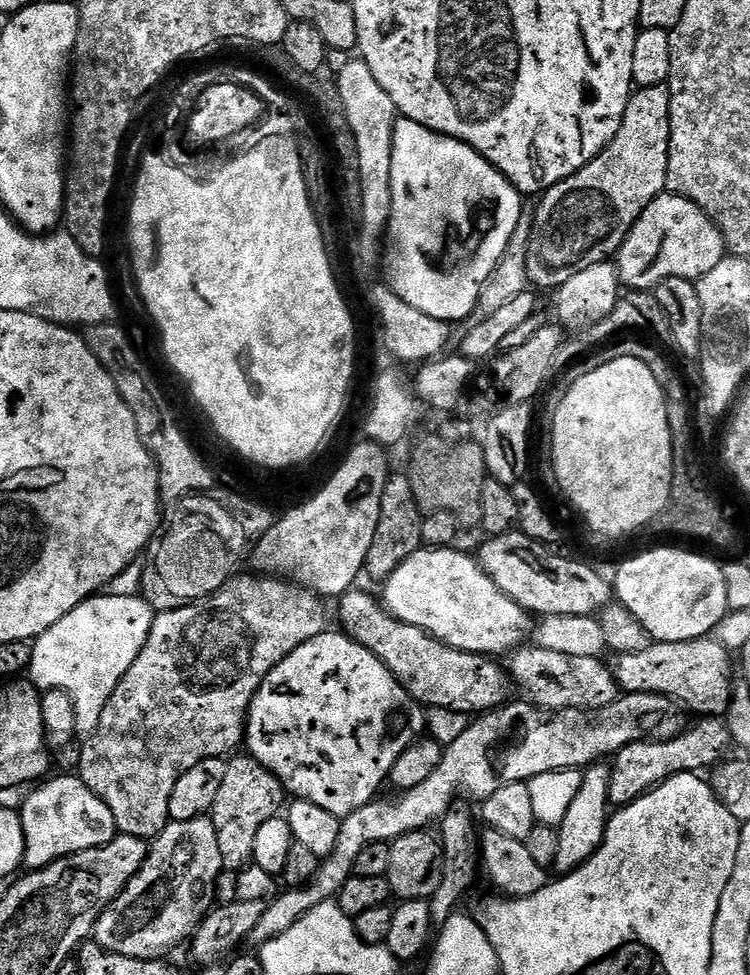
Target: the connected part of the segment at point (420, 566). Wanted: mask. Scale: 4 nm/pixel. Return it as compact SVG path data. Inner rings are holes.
M421 547L419 552L406 558L406 562L402 562L398 570L394 570L389 580L383 581L384 607L394 618L410 622L410 626L418 626L430 635L438 637L443 644L449 644L458 650L478 652L496 658L501 655L499 652L508 654L521 647L527 641L524 639L533 635L533 617L522 606L518 606L518 602L502 594L502 590L498 590L498 586L484 573L484 569L473 557L471 560L466 553L456 551L455 547Z

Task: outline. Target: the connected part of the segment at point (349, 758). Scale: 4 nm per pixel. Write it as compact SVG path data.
M326 630L321 636L310 638L310 642L298 646L298 650L294 650L286 658L282 658L282 662L278 662L278 666L274 666L274 670L270 670L270 674L266 674L248 711L246 748L255 760L262 762L262 766L266 766L266 770L273 772L284 783L285 789L295 799L309 800L314 802L314 806L322 806L322 810L330 810L330 814L343 818L354 814L354 810L371 804L373 800L377 799L379 792L376 791L383 784L385 786L399 756L417 742L421 735L420 731L422 733L425 731L426 712L421 705L416 703L413 696L408 695L408 691L394 678L394 674L390 674L387 666L377 656L370 654L370 650L366 650L366 646L354 642L350 637L344 635L343 631L335 631Z

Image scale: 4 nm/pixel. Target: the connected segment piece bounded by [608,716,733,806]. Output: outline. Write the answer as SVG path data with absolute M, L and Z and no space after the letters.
M705 716L695 722L693 728L692 725L685 727L679 736L669 740L643 740L620 749L610 764L609 805L633 804L639 796L645 796L670 776L680 776L683 772L700 774L703 768L711 770L721 763L728 744L730 748L733 743L727 723L719 716Z

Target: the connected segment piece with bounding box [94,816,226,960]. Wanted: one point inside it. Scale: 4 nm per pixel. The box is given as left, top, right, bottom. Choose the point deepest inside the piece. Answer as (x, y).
(173, 891)

